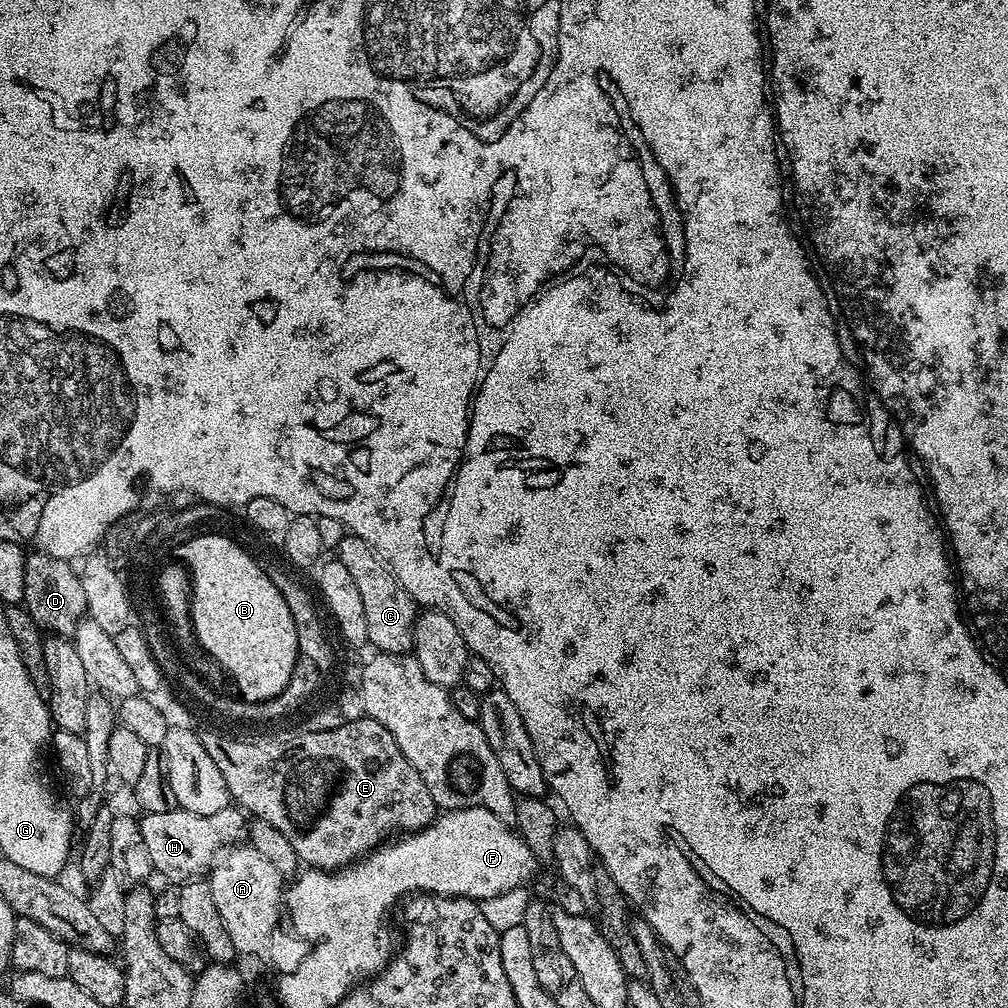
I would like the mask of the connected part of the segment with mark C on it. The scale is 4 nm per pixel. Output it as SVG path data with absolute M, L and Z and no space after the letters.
M346 534L340 545L334 550L335 555L346 566L354 586L358 586L358 595L362 597L362 606L366 613L366 634L368 644L384 654L408 654L413 651L416 635L416 617L418 605L410 594L394 578L388 565L376 555L376 551L362 538Z

